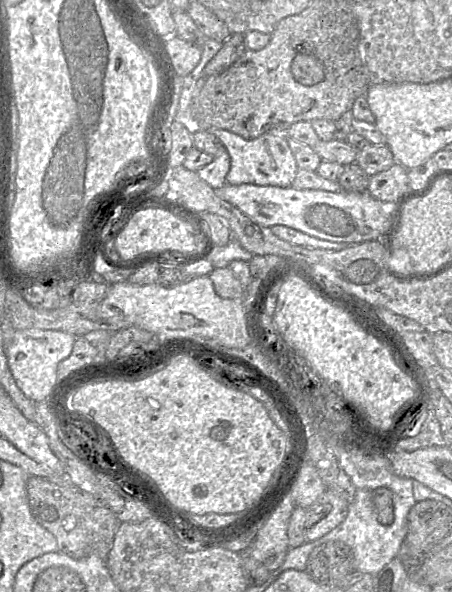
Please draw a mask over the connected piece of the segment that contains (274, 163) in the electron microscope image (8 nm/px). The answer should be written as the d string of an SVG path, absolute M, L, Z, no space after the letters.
M215 127L207 128L206 131L215 135L229 153L231 164L226 175L226 183L231 185L291 186L298 166L288 145L287 138L290 137L281 133L265 133L255 139L244 139L233 132Z

